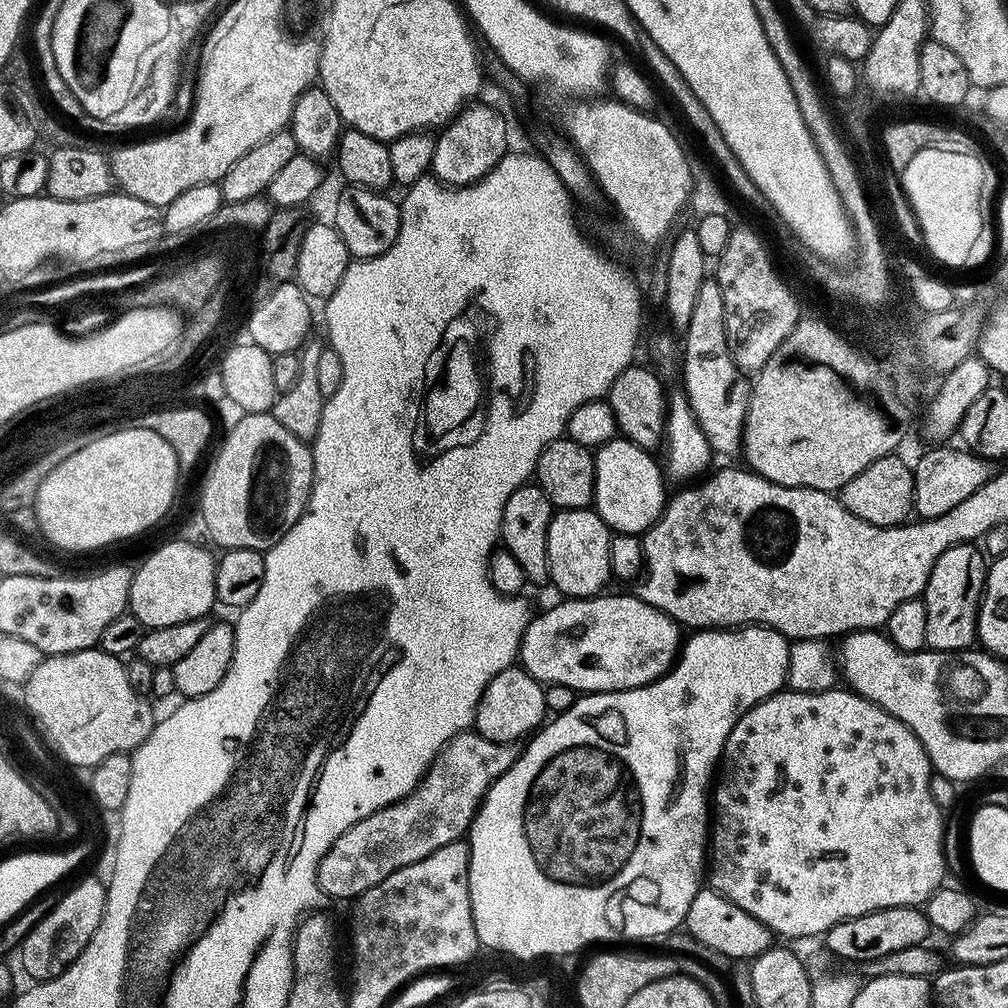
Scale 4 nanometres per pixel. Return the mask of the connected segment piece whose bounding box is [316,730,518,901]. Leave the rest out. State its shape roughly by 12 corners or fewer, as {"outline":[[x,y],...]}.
{"outline":[[459,732],[316,867],[351,901],[461,839],[513,745]]}

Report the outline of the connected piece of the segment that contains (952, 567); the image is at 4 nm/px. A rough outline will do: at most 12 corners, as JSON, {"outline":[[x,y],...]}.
{"outline":[[943,552],[922,593],[924,643],[962,652],[977,643],[985,553]]}

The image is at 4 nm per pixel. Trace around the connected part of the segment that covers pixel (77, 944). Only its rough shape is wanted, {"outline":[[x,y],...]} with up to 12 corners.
{"outline":[[105,881],[76,888],[18,957],[29,981],[61,976],[104,917]]}

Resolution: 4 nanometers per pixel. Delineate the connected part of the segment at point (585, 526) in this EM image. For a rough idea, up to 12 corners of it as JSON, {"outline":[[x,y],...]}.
{"outline":[[591,507],[562,508],[546,534],[551,587],[605,591],[614,532]]}

